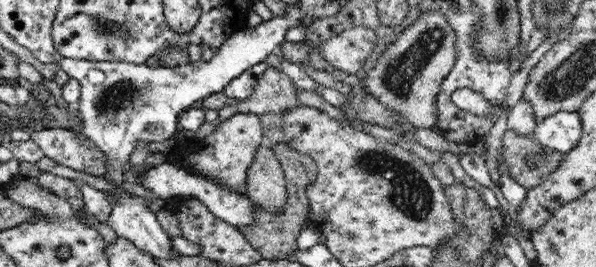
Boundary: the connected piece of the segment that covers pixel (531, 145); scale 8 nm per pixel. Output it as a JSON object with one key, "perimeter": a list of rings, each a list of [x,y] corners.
{"perimeter":[[[509,129],[504,133],[504,168],[525,189],[541,184],[549,172],[564,162],[565,154],[544,148],[529,135],[520,136]]]}

